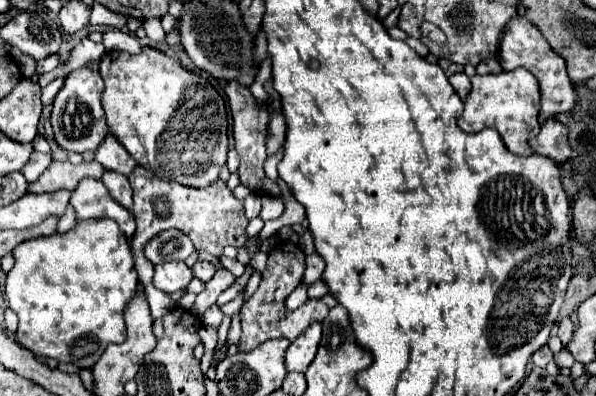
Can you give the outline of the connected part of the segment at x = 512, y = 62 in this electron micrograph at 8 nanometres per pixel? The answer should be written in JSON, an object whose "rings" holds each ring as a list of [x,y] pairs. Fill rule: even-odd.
{"rings":[[[514,17],[508,21],[502,33],[502,39],[500,39],[498,61],[504,71],[524,67],[538,79],[540,93],[542,93],[542,107],[540,107],[542,119],[550,119],[558,113],[570,111],[576,105],[576,89],[566,75],[566,63],[562,63],[560,55],[554,55],[554,51],[550,51],[550,45],[546,43],[546,39],[542,39],[542,33],[538,31],[538,27],[530,23],[528,19]]]}

